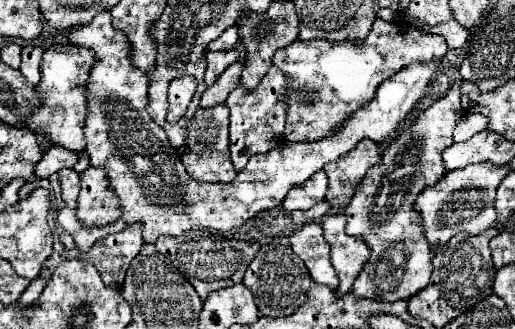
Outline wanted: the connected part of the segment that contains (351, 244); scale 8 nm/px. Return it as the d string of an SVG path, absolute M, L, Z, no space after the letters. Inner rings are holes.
M341 211L331 213L323 221L325 239L331 245L331 263L339 275L339 289L335 291L337 297L343 297L349 293L353 281L357 279L357 273L365 267L365 261L369 261L369 245L361 241L361 237L349 237L345 233L346 217Z

